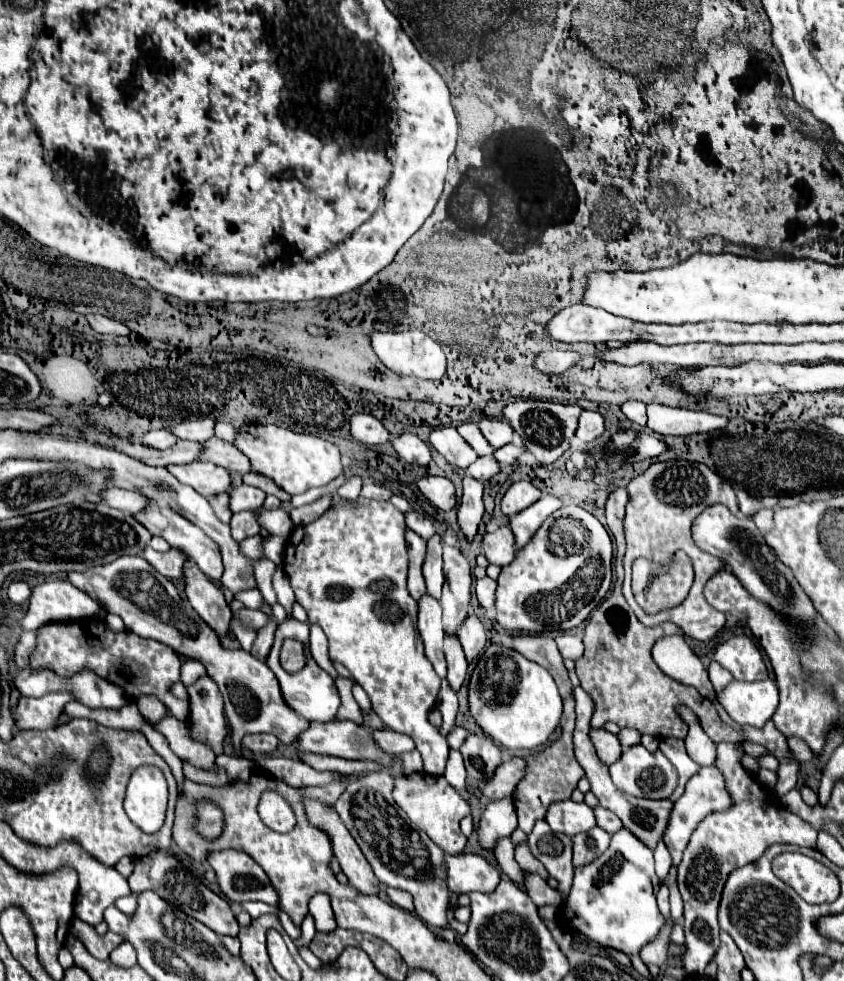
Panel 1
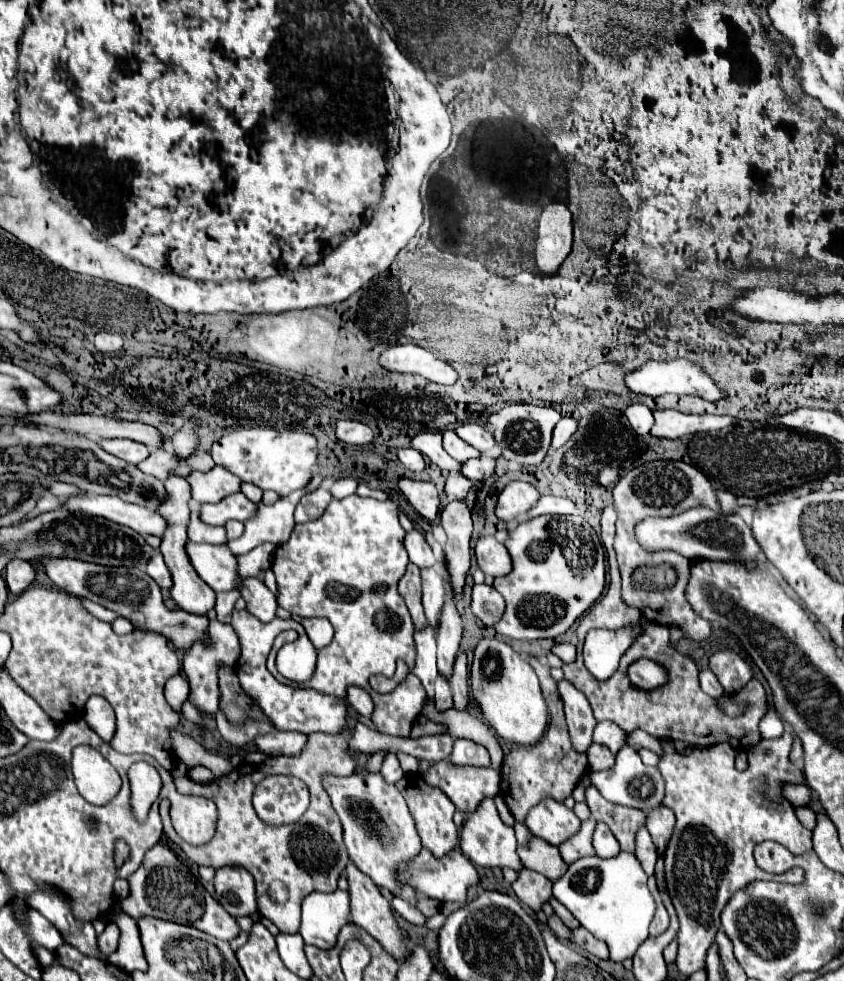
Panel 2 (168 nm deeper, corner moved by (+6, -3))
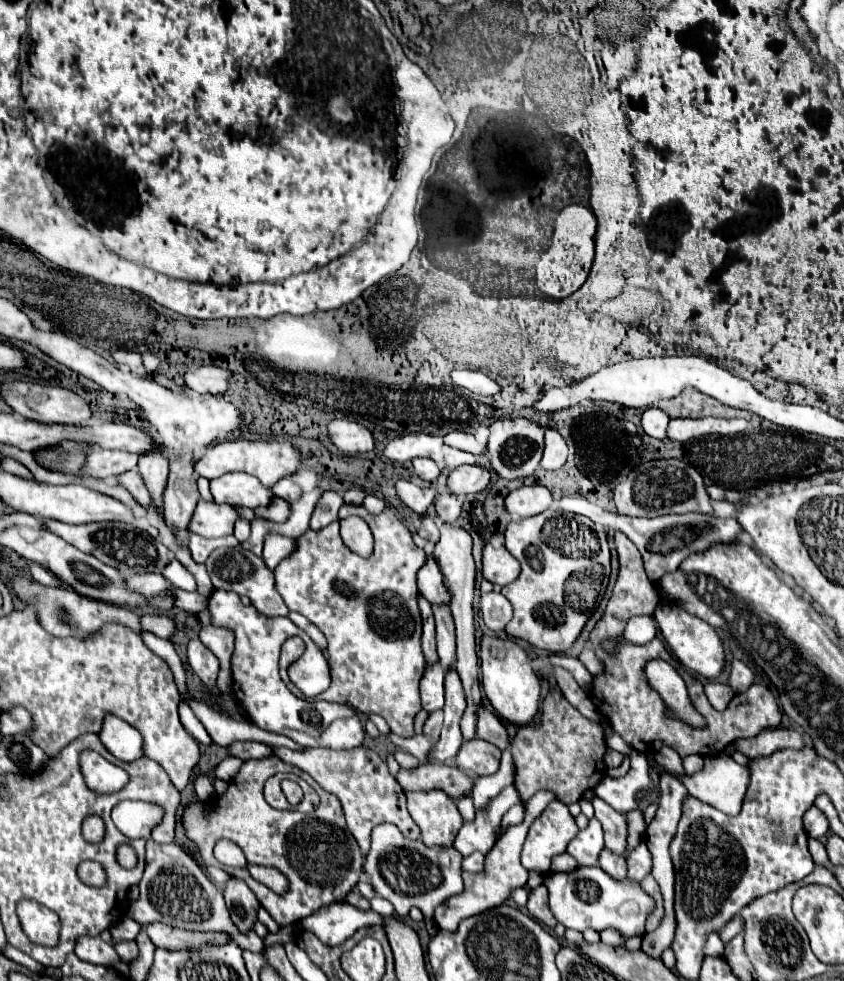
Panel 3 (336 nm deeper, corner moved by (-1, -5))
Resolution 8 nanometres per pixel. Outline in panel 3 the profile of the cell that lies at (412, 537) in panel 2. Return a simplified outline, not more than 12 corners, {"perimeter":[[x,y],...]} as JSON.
{"perimeter":[[435,558],[417,574],[419,592],[431,604],[451,598]]}

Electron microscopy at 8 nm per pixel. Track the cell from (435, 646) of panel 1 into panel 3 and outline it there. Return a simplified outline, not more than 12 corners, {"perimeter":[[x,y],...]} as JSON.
{"perimeter":[[427,666],[421,678],[423,710],[443,708],[443,668]]}

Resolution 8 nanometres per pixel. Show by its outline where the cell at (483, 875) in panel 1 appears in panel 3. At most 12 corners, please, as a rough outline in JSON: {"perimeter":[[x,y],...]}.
{"perimeter":[[397,826],[371,834],[365,870],[399,916],[463,892],[455,848]]}

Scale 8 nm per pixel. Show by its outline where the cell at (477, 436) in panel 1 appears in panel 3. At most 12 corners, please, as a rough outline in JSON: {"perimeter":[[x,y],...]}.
{"perimeter":[[443,446],[445,464],[457,468],[475,464],[477,456],[471,452]]}

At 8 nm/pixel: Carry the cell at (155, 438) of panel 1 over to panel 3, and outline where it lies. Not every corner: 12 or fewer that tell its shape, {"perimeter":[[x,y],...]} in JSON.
{"perimeter":[[97,448],[81,470],[109,478],[137,466],[137,454]]}

